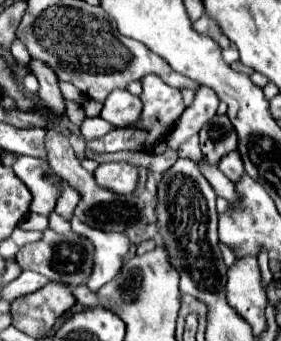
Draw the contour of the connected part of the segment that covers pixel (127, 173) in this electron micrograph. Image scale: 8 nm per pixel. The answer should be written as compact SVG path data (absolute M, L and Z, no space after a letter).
M107 162L99 164L99 168L95 170L95 180L107 190L113 190L117 194L129 194L137 188L139 172L127 162Z

